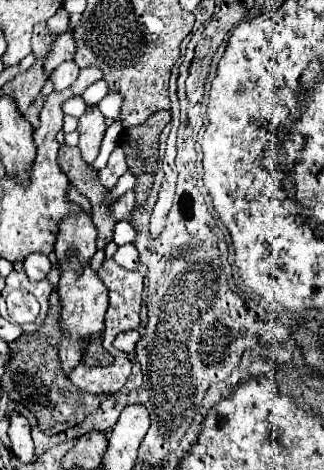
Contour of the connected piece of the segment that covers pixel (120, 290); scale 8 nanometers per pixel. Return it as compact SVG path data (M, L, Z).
M105 258L97 271L109 290L109 310L105 314L105 342L125 330L139 328L143 274L139 270L125 270L113 258Z

